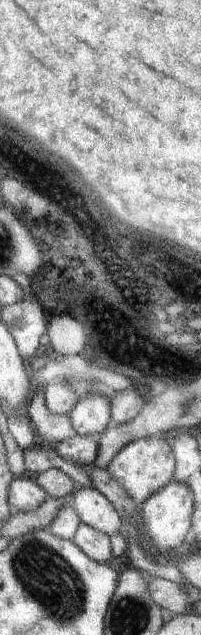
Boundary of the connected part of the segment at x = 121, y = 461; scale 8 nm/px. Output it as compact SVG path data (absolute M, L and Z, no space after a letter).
M162 436L146 437L125 446L109 464L111 475L120 482L138 504L144 504L152 495L166 488L175 478L173 445Z

